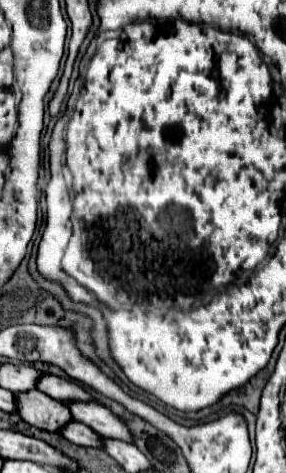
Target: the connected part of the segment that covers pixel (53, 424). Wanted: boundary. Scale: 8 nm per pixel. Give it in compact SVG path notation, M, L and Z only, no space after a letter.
M32 390L32 392L18 392L16 394L16 414L30 426L48 430L48 432L58 432L66 422L72 420L70 410L42 394L40 390Z

